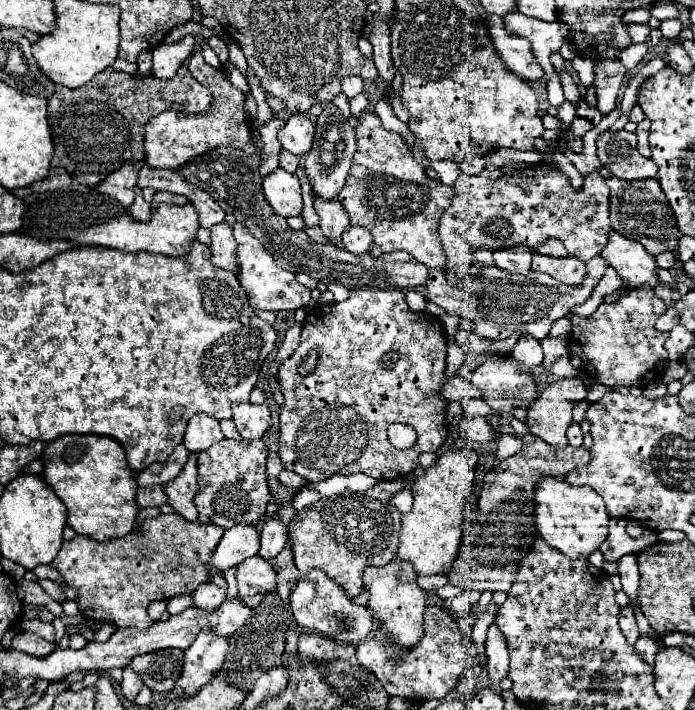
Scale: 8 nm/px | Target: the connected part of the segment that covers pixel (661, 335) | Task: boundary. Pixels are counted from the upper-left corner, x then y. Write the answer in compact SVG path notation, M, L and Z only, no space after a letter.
M621 288L621 300L613 304L601 304L589 318L571 318L573 332L569 336L573 352L583 360L583 370L597 378L603 386L647 386L659 378L667 366L667 352L663 348L667 334L655 328L655 320L667 310L653 288L627 290Z

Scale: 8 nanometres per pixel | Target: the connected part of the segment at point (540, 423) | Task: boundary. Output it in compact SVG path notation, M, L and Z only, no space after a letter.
M579 377L561 379L556 383L549 384L539 394L539 398L529 406L529 410L527 410L527 426L529 426L529 432L535 434L535 436L539 436L541 440L545 440L551 446L565 448L567 446L565 432L571 426L571 412L573 412L573 408L575 408L577 402L585 402L587 400L587 386L589 385L589 381L583 381Z

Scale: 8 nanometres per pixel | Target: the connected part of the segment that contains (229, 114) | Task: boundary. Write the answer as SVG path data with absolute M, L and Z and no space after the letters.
M197 52L189 60L191 76L211 90L213 102L211 112L205 114L185 114L185 112L161 112L149 120L145 126L145 152L147 166L151 168L169 168L179 170L183 164L207 154L217 146L233 146L247 154L255 154L255 146L251 140L251 124L247 114L243 112L245 94L237 90L223 70L209 66L203 60L203 54Z

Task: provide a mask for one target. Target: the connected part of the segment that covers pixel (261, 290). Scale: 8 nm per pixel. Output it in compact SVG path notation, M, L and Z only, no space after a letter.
M237 222L233 226L233 234L235 234L235 240L239 244L239 248L237 248L239 282L247 290L249 302L251 302L253 308L279 312L279 310L299 310L299 308L305 308L309 304L311 292L295 280L293 272L287 272L281 266L277 266L275 260L273 260L273 256L267 254L267 250L263 248L263 244L259 240L255 240L245 226L241 226Z

